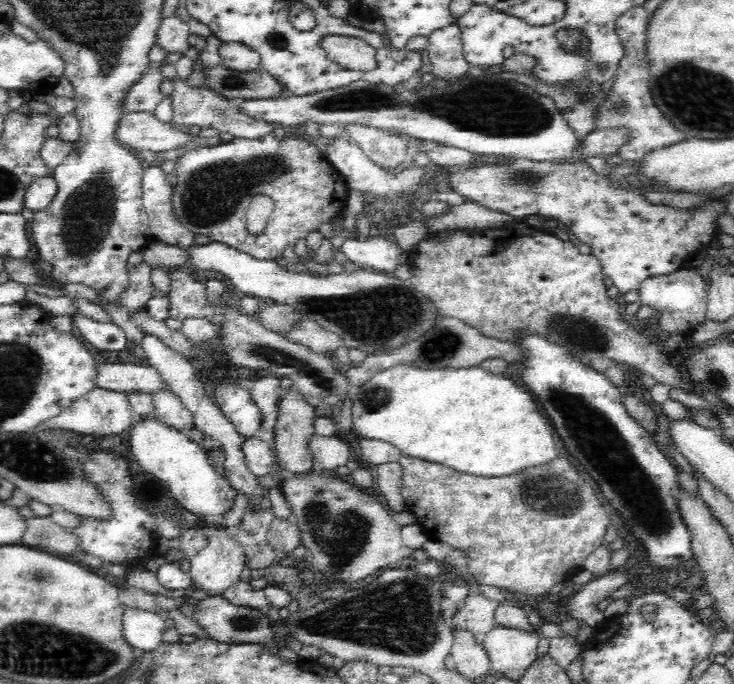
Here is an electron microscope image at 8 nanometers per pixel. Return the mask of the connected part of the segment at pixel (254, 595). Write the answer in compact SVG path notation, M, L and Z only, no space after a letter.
M249 581L236 582L226 588L224 593L219 593L218 596L232 604L232 606L250 608L250 610L260 611L260 613L272 608L270 600L266 597L266 592L254 589L253 584Z

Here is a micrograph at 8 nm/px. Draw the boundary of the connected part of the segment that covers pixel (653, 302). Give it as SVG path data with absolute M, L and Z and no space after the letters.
M682 268L670 274L650 276L642 282L639 302L642 305L650 305L659 312L661 317L658 321L664 331L684 333L686 330L694 330L706 318L707 289L704 278L697 270L697 268Z

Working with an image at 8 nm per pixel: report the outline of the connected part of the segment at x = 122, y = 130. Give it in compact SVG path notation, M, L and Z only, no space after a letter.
M146 113L124 115L118 128L118 139L129 148L148 152L170 152L182 150L188 142L196 140L198 134L182 132L171 123L159 121Z

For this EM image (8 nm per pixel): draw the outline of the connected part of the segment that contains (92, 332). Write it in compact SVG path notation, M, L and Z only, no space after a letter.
M80 316L72 317L75 331L79 331L84 342L90 342L94 348L104 352L120 352L128 346L126 334L121 327L115 323L103 323Z

